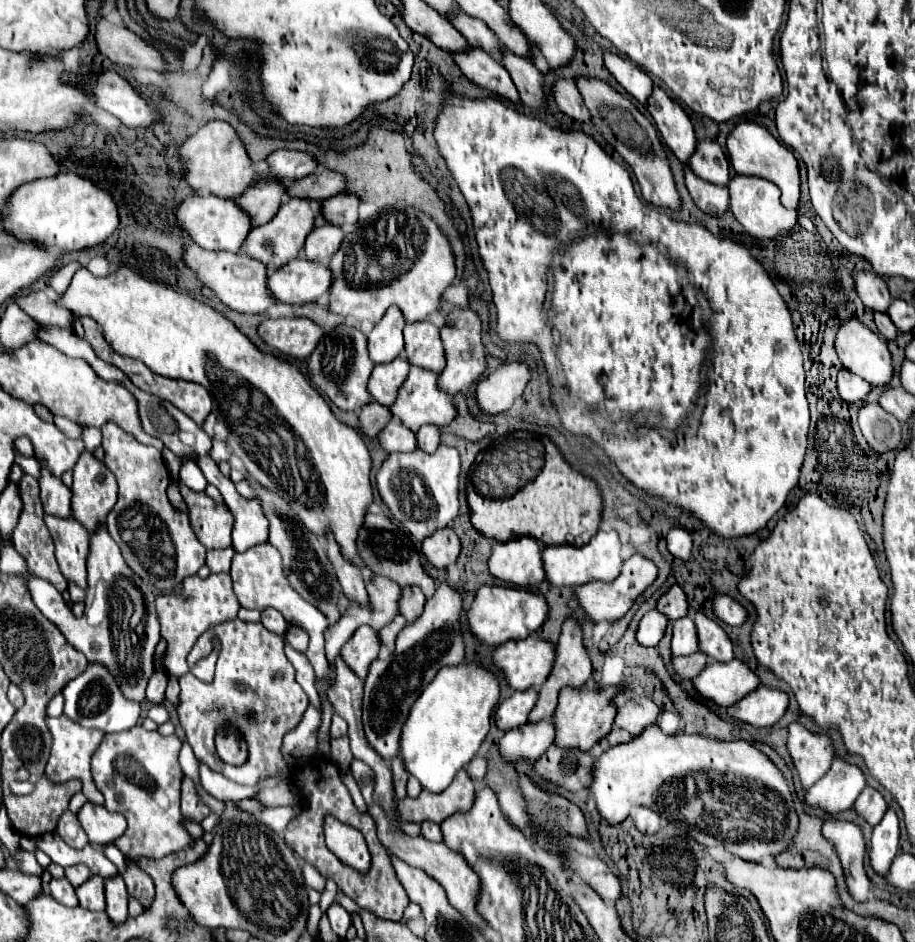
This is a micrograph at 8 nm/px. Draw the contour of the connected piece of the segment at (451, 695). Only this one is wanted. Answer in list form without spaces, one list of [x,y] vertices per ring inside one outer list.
[[[477,662],[459,664],[455,668],[443,668],[435,676],[435,680],[423,690],[423,694],[411,706],[409,718],[401,728],[401,742],[399,742],[399,758],[405,764],[405,770],[415,776],[423,788],[429,792],[443,792],[455,774],[465,768],[473,756],[477,754],[481,742],[485,740],[489,726],[491,726],[491,712],[499,700],[499,684],[493,670],[481,668]]]

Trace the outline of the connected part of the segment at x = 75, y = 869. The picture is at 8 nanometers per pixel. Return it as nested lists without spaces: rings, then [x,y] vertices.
[[[69,866],[67,870],[67,880],[71,882],[71,886],[73,888],[77,888],[77,886],[81,886],[83,882],[87,882],[89,880],[89,876],[91,876],[91,872],[87,870],[87,866]]]

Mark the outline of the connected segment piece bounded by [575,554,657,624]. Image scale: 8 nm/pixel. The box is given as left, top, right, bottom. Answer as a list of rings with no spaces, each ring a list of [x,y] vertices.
[[[633,554],[631,558],[627,558],[623,562],[621,572],[615,578],[615,582],[609,582],[609,584],[605,584],[605,582],[589,582],[587,586],[575,588],[575,596],[577,596],[579,606],[583,608],[583,612],[587,614],[587,618],[593,624],[597,624],[601,620],[613,622],[613,620],[619,620],[619,618],[623,618],[627,614],[627,610],[631,608],[635,598],[639,594],[643,594],[643,590],[647,586],[651,586],[655,582],[655,578],[657,578],[657,566],[651,560],[643,558],[641,554]]]

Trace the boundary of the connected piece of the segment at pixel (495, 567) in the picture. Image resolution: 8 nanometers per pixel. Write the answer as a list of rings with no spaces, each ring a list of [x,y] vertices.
[[[533,538],[497,542],[489,558],[489,574],[517,588],[537,586],[543,580],[541,550],[543,546]]]

